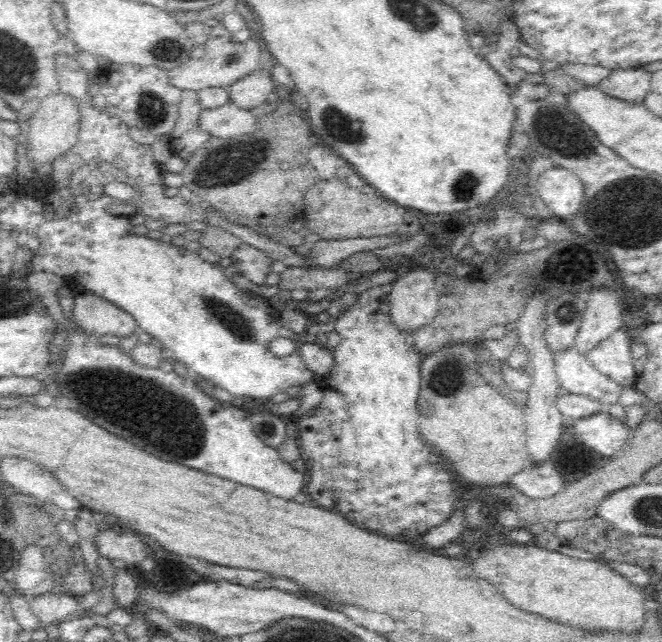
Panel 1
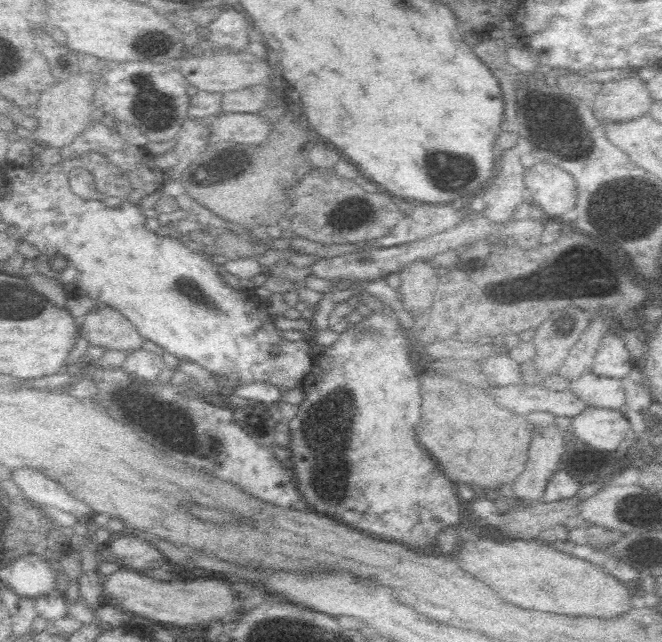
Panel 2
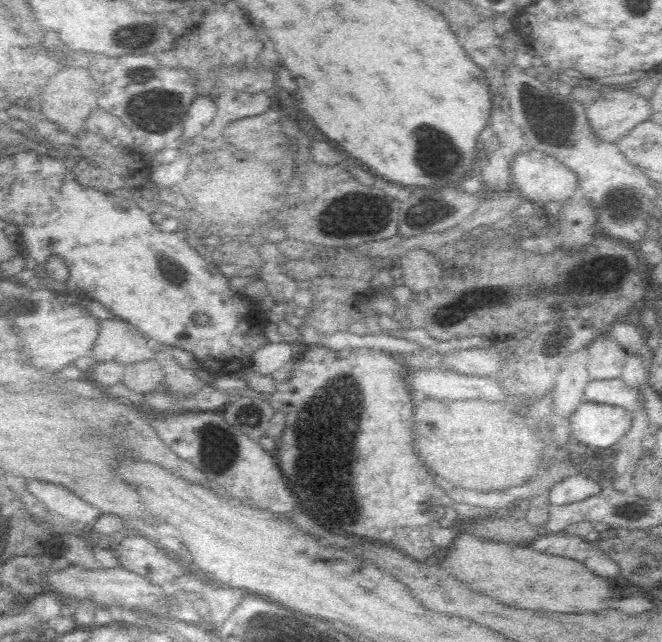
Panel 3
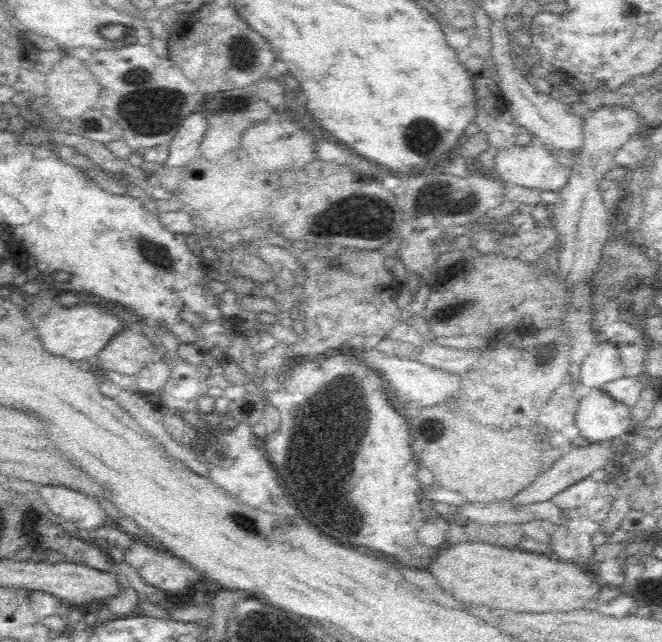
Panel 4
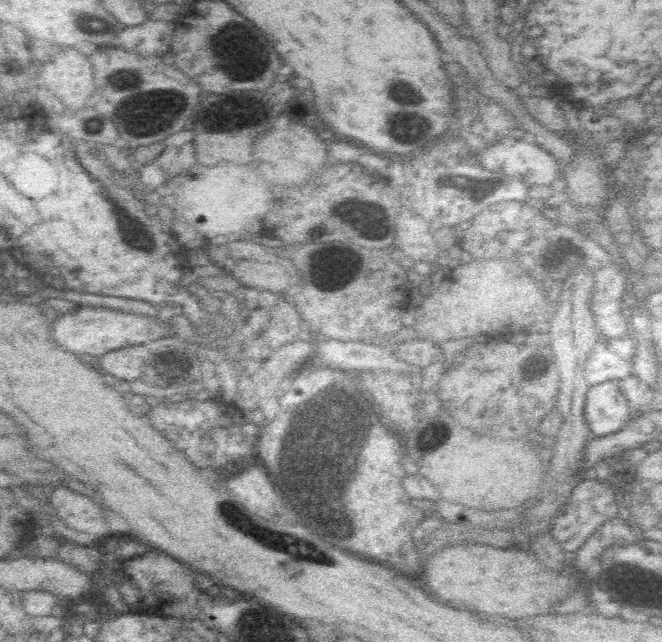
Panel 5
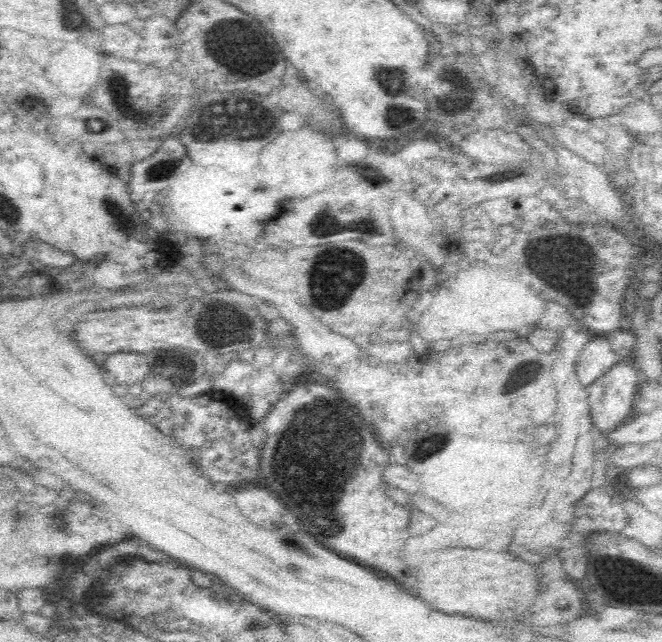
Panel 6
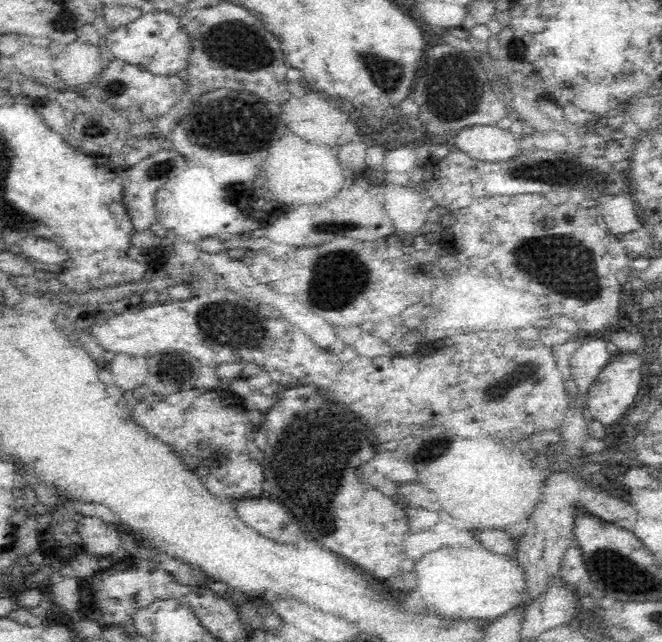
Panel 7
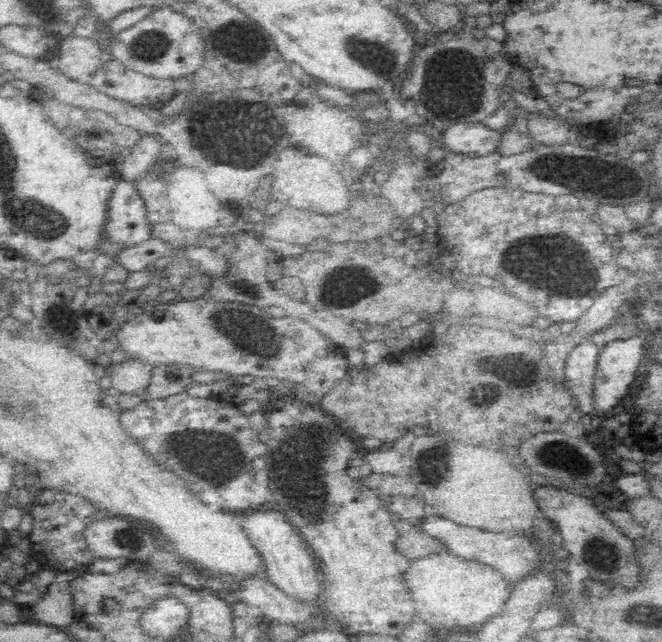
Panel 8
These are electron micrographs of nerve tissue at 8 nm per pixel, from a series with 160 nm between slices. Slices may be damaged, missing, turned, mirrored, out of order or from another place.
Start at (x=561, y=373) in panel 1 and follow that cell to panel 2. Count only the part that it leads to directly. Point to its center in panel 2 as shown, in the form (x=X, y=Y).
(x=595, y=392)

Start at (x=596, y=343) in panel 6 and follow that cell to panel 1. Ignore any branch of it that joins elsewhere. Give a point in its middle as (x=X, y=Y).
(x=613, y=358)

